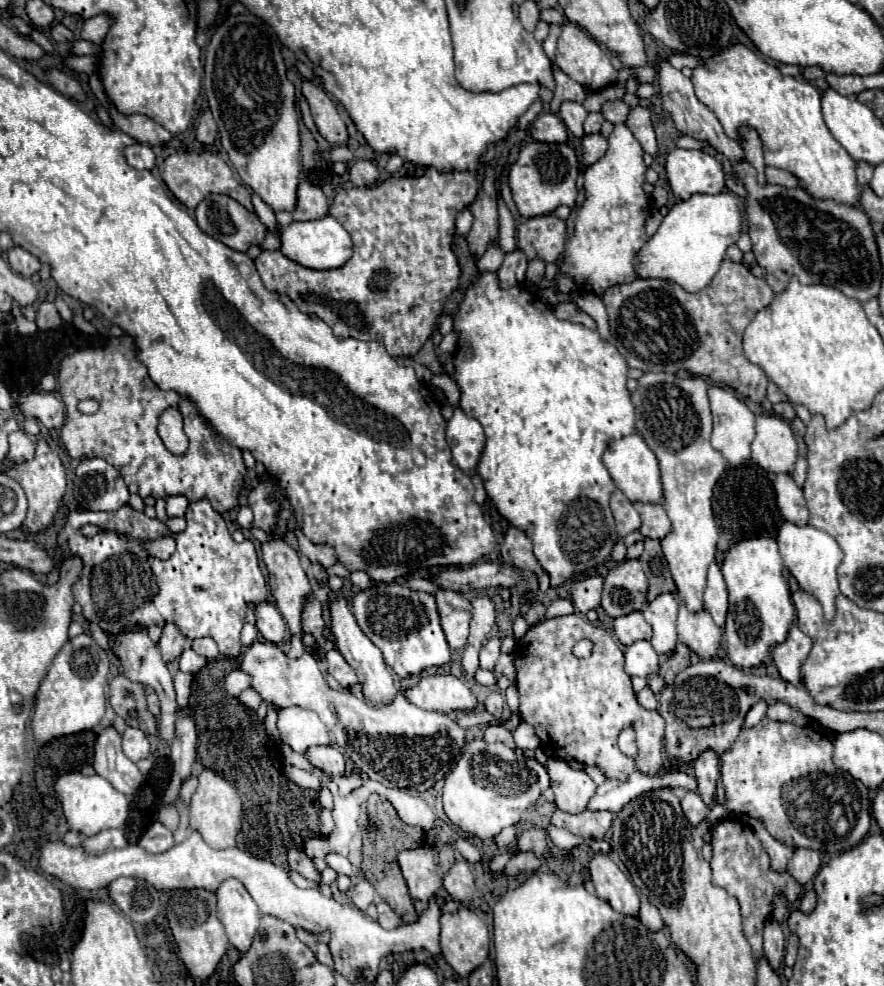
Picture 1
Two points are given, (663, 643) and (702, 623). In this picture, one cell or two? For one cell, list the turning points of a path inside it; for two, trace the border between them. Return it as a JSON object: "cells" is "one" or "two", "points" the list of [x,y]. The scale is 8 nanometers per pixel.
{"cells":"two","points":[[679,644],[679,638],[677,635],[677,617],[679,614],[680,602]]}

